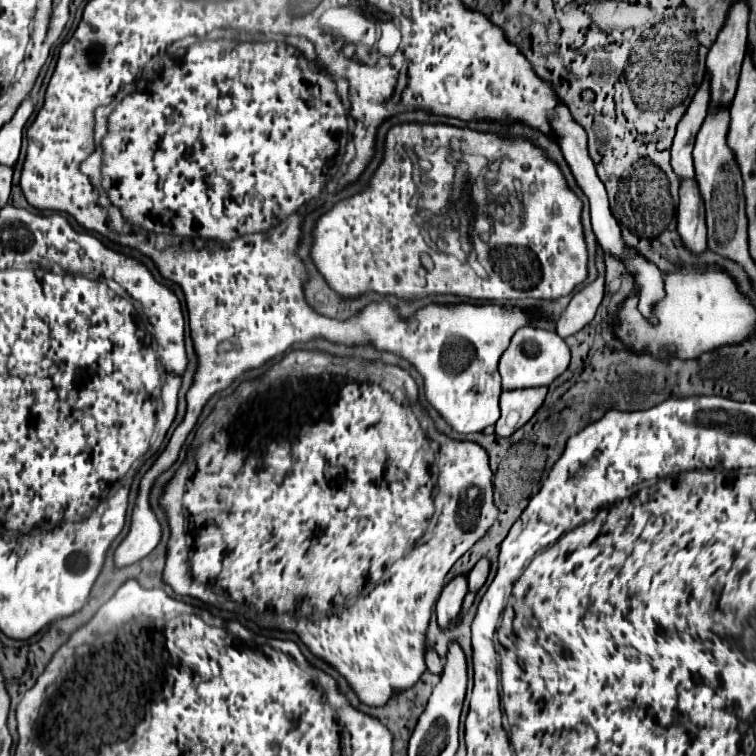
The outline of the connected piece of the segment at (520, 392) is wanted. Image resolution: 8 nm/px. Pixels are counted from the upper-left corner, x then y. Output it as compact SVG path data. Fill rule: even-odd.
M546 387L502 391L502 395L500 395L502 415L496 421L496 435L510 437L524 423L528 423L532 419L532 415L538 411L538 407L542 405L546 391L548 391Z

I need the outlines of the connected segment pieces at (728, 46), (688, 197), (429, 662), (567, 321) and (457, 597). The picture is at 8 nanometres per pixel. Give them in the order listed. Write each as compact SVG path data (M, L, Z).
M736 3L730 9L730 17L722 29L722 33L718 35L716 43L712 45L708 59L706 59L706 71L708 71L708 81L710 81L710 103L708 103L708 111L722 111L728 109L736 87L738 87L738 77L740 77L740 67L746 55L746 23L748 23L748 7L744 3Z
M694 179L680 183L680 205L678 205L678 233L684 247L692 255L706 251L706 223L704 205Z
M427 649L425 653L425 663L427 665L427 669L434 674L441 674L443 672L444 664L438 654L432 650Z
M598 249L596 267L598 279L594 283L586 285L582 291L578 291L572 297L566 311L562 313L562 317L558 319L558 335L560 337L568 337L568 335L580 331L586 323L590 323L594 319L594 313L602 301L605 290L605 265L602 249Z
M454 577L440 593L440 599L436 603L436 615L438 615L438 625L442 631L446 631L450 627L450 621L458 617L460 609L462 609L462 601L468 593L468 583L466 577Z

